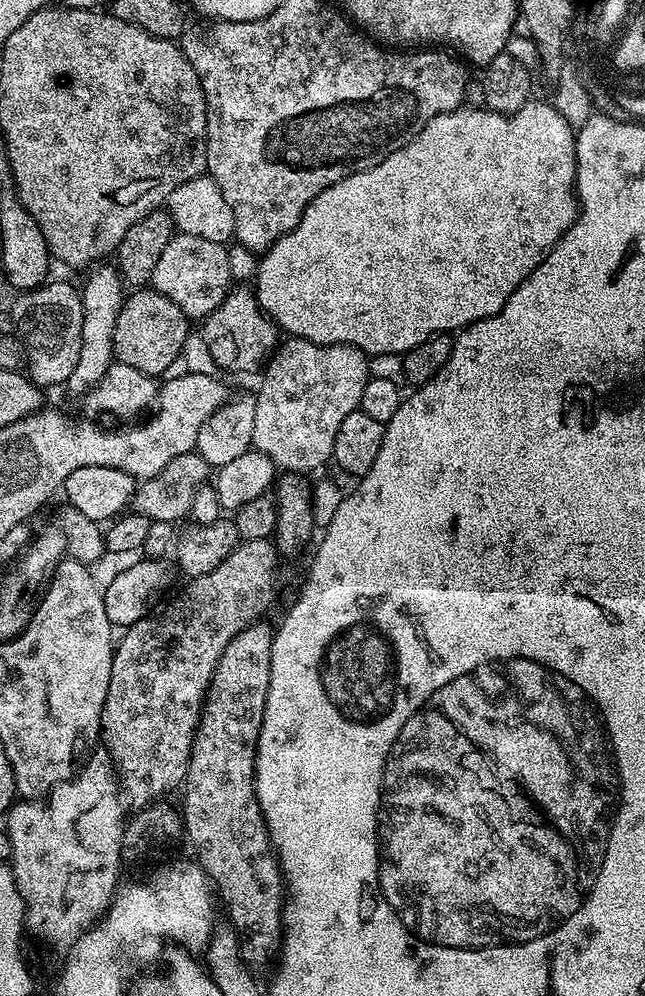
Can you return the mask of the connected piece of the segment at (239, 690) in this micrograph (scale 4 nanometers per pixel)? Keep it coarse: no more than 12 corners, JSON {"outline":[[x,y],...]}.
{"outline":[[273,625],[228,643],[184,776],[182,832],[253,970],[286,881],[256,797]]}

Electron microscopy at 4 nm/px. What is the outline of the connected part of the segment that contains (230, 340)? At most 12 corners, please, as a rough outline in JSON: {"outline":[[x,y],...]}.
{"outline":[[249,289],[229,291],[198,333],[224,372],[259,371],[279,329]]}

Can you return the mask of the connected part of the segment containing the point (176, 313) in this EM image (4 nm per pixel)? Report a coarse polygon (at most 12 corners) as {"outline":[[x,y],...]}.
{"outline":[[151,286],[115,321],[119,363],[160,378],[181,359],[190,318]]}

